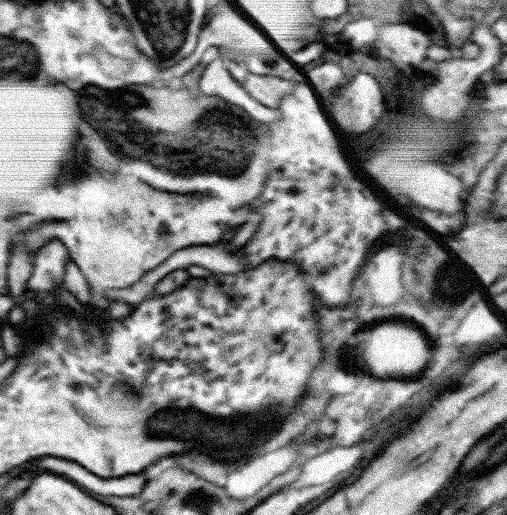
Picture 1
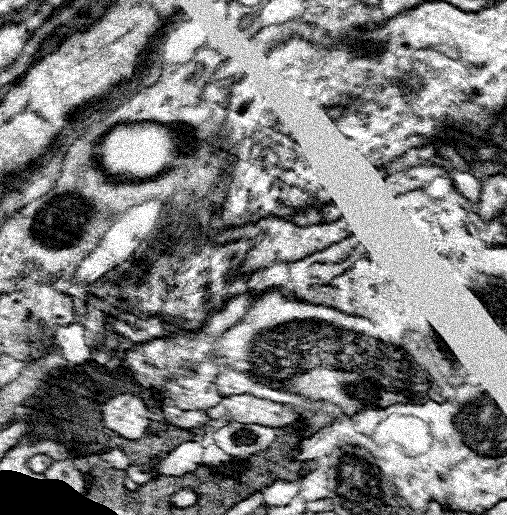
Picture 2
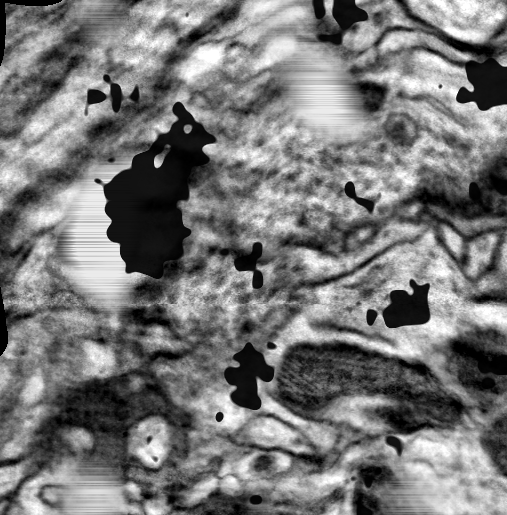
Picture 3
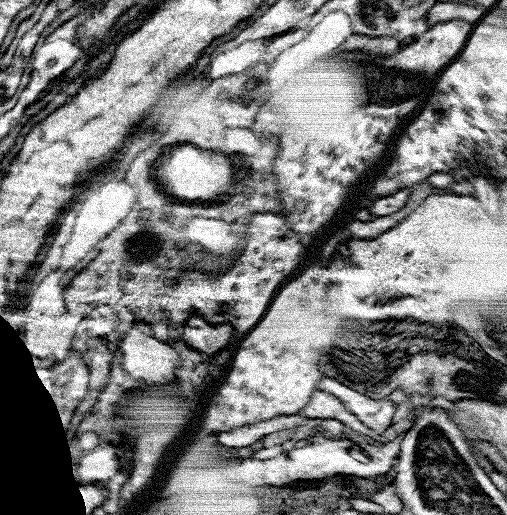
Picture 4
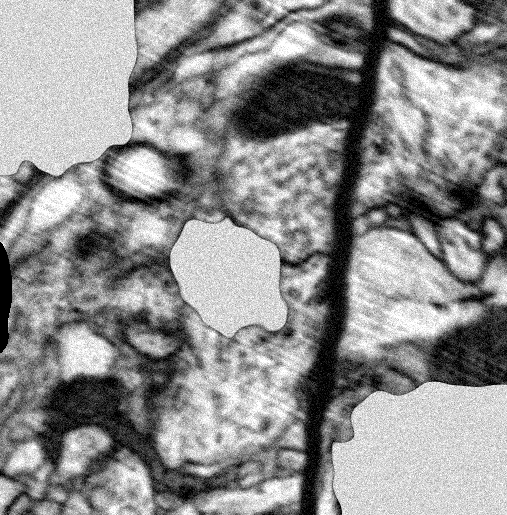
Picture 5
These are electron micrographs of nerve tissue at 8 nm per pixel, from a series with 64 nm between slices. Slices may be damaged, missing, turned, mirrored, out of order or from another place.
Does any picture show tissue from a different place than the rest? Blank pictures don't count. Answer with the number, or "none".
none

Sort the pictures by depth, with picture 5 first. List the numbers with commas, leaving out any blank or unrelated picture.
5, 4, 1, 3, 2

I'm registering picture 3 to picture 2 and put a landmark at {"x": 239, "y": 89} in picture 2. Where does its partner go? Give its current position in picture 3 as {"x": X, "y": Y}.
{"x": 256, "y": 118}

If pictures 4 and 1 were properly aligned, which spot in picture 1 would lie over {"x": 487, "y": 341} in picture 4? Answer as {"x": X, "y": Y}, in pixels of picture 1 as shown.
{"x": 94, "y": 136}

